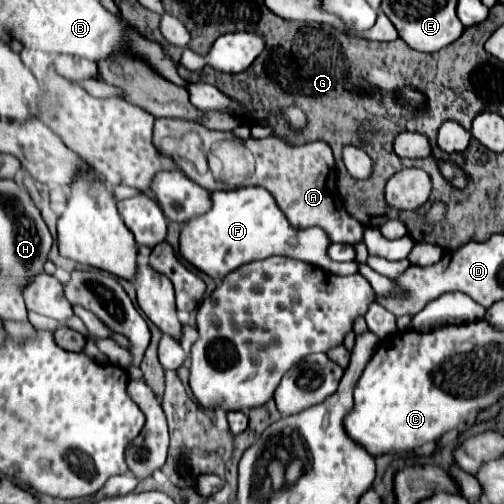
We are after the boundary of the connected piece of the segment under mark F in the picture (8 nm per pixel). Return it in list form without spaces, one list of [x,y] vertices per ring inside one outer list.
[[[264,188],[216,190],[210,192],[210,200],[212,200],[212,208],[208,212],[190,218],[182,226],[180,254],[192,266],[212,276],[214,280],[224,278],[240,264],[262,260],[274,254],[292,256],[316,266],[324,266],[332,262],[326,256],[326,246],[330,244],[328,236],[320,228],[306,228],[296,232],[268,190]]]

